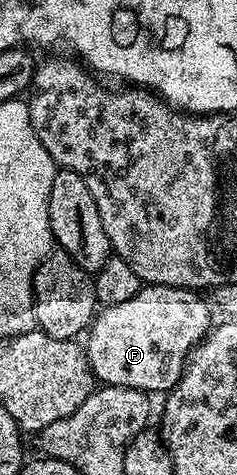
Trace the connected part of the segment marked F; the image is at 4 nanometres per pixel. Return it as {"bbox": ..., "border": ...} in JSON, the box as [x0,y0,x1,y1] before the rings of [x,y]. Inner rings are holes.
{"bbox":[84,284,212,395],"border":[[[143,284],[141,291],[124,303],[107,305],[95,316],[84,337],[86,358],[90,370],[102,385],[115,385],[138,389],[147,395],[165,395],[173,389],[186,369],[186,361],[195,347],[202,342],[212,328],[211,306],[207,298],[193,289],[181,289],[171,285]]]}

